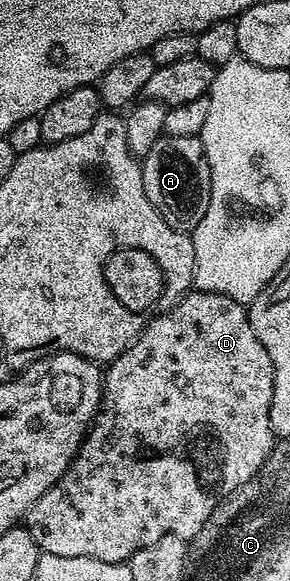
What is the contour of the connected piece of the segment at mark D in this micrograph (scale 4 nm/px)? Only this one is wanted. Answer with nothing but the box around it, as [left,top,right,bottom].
[26,289,274,563]

